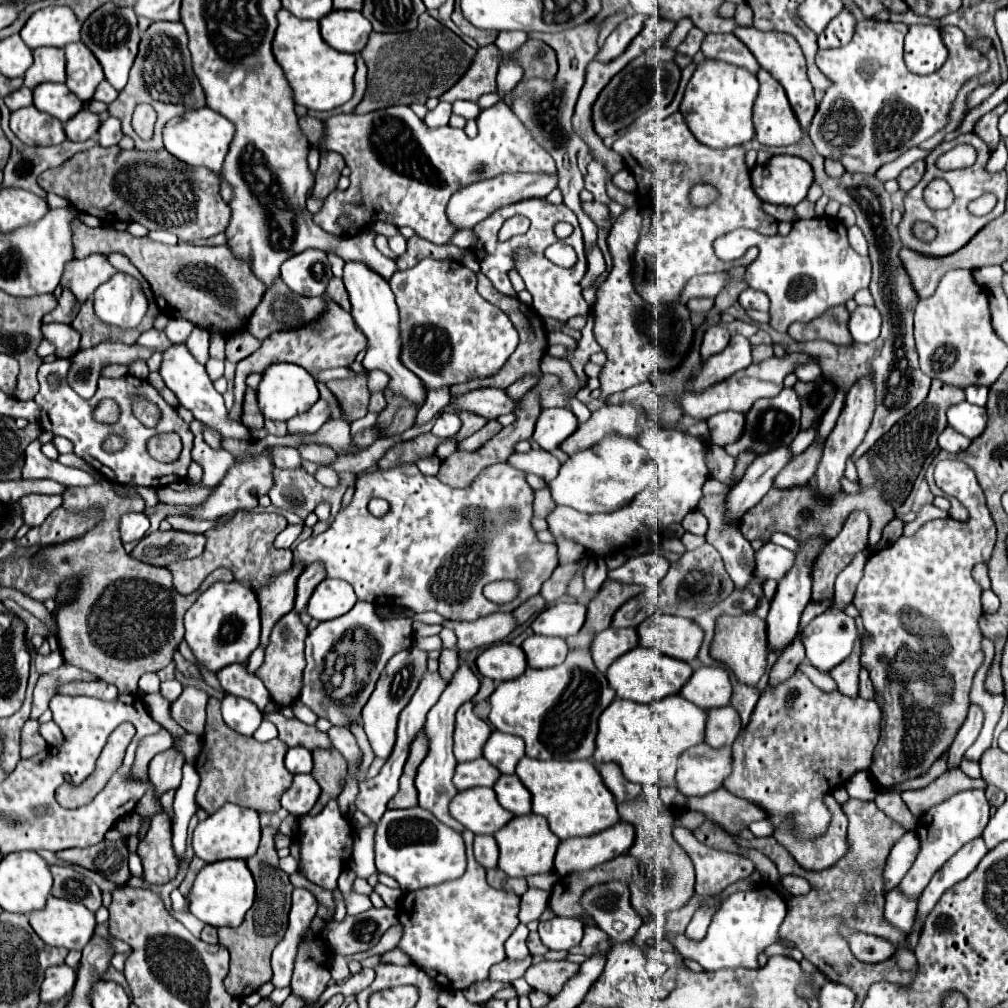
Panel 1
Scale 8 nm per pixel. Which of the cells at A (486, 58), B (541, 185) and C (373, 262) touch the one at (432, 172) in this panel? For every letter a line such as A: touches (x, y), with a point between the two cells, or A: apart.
A: touches (498, 66)
B: touches (484, 180)
C: touches (355, 233)

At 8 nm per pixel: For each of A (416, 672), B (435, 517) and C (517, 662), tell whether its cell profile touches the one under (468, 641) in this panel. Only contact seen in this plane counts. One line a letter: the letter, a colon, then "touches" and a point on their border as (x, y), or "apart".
A: apart
B: touches (479, 617)
C: touches (492, 644)

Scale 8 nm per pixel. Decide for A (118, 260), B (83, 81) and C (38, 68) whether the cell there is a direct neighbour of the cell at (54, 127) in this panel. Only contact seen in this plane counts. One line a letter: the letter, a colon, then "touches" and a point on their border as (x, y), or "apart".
A: apart
B: apart
C: apart

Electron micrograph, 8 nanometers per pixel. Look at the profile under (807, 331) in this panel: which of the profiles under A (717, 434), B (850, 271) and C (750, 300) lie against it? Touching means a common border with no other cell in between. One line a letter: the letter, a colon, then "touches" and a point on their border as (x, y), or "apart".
A: apart
B: touches (813, 318)
C: apart

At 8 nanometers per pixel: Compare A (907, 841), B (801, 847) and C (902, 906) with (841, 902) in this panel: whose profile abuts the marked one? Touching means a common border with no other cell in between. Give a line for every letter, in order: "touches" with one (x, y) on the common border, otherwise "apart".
A: touches (887, 859)
B: touches (826, 868)
C: touches (888, 922)

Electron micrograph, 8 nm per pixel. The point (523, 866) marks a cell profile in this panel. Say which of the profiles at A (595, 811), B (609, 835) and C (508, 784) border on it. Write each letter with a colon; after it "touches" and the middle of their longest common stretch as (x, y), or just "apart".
A: touches (548, 824)
B: touches (555, 854)
C: touches (522, 814)

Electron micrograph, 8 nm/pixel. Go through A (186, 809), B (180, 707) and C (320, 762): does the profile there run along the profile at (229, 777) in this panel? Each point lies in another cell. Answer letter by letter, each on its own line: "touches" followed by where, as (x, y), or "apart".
A: touches (197, 787)
B: touches (206, 716)
C: apart

